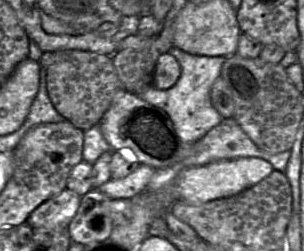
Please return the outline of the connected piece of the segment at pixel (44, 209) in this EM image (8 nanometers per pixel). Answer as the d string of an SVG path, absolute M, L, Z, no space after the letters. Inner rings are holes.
M64 189L56 197L38 206L28 217L27 224L33 229L66 230L75 216L81 202L81 196Z

